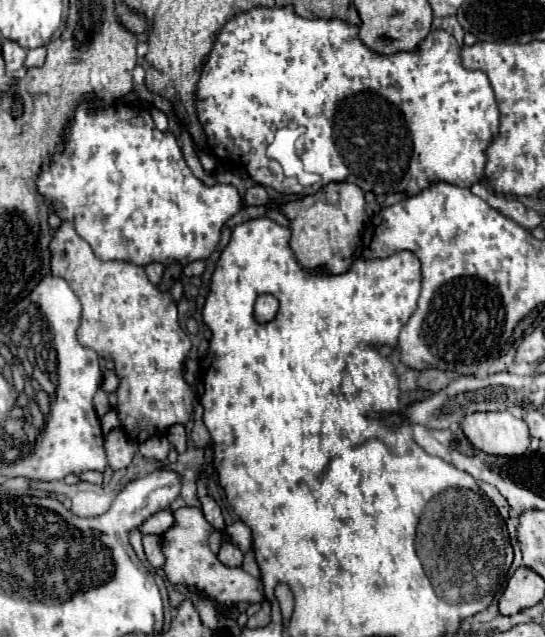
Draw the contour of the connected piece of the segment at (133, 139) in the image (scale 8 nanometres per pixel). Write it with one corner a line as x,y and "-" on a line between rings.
114,102
112,106
104,108
104,110
94,110
90,104
80,104
76,108
76,114
74,114
74,120
70,124
70,128
66,130
66,148
64,152
60,154
54,154
54,164
44,168
40,172
40,176
36,178
36,186
40,190
40,194
48,200
48,202
54,202
56,204
56,212
62,220
72,220
74,226
76,226
76,232
80,234
80,238
84,238
94,254
100,258
100,260
128,260
128,262
134,262
134,264
150,264
150,262
162,262
162,264
170,264
170,262
180,262
180,264
190,264
194,260
202,260
202,258
208,258
218,242
220,242
220,230
224,226
224,222
228,218
232,218
236,212
242,210
242,198
238,194
238,190
230,184
216,184
216,186
206,186
202,180
198,180
190,168
186,166
184,158
182,158
182,150
176,142
176,136
166,130
166,132
160,132
150,116
150,112
146,108
136,108
136,106
128,106
128,104
122,104
122,102

